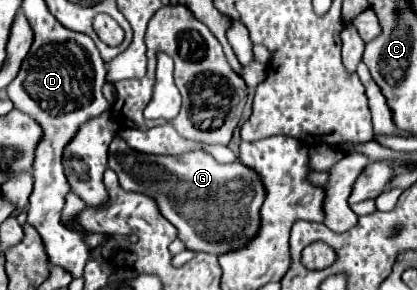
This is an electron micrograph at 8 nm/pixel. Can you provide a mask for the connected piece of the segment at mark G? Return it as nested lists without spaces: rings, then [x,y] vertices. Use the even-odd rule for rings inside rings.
[[[115,135],[113,141],[111,141],[111,145],[109,145],[109,167],[119,175],[119,183],[121,183],[123,189],[127,189],[127,191],[137,191],[137,193],[147,193],[149,197],[155,197],[155,201],[159,203],[161,215],[177,229],[177,237],[185,243],[185,247],[187,247],[189,251],[195,251],[195,253],[205,251],[205,253],[211,253],[211,255],[223,255],[223,253],[229,253],[229,251],[237,251],[237,249],[243,249],[243,247],[259,233],[259,229],[261,229],[261,213],[259,213],[259,211],[261,211],[261,205],[263,205],[263,199],[265,199],[265,185],[263,185],[263,181],[259,179],[259,173],[253,171],[251,167],[243,165],[241,161],[223,165],[223,163],[217,163],[209,153],[199,153],[199,151],[187,153],[187,157],[159,157],[159,155],[145,155],[145,153],[139,153],[139,151],[135,151],[135,149],[131,149],[119,135]]]

